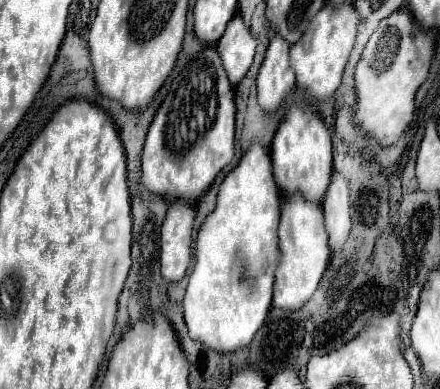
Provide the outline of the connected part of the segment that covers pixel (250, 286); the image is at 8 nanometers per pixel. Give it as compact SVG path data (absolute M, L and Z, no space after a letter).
M254 142L250 150L242 156L240 164L224 178L216 208L206 216L204 224L196 236L196 264L188 280L184 294L184 320L194 340L200 340L204 346L216 352L234 352L252 342L254 334L266 320L266 314L272 306L272 286L274 270L280 260L278 246L278 220L280 220L280 192L272 178L270 152Z

